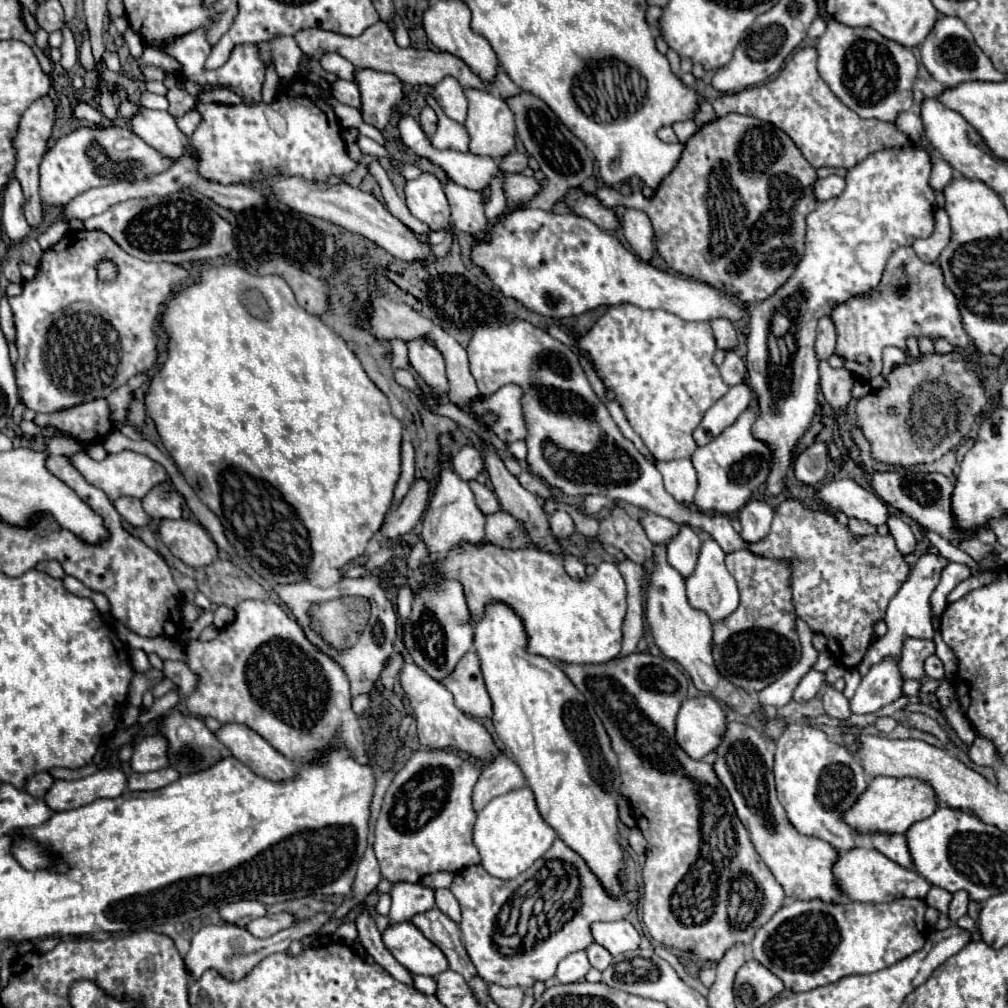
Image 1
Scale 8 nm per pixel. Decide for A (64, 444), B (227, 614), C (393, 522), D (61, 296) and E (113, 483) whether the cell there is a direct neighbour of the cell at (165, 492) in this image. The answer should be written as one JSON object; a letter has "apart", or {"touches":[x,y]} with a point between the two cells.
{"A":"apart","B":"apart","C":"apart","D":"apart","E":{"touches":[153,486]}}

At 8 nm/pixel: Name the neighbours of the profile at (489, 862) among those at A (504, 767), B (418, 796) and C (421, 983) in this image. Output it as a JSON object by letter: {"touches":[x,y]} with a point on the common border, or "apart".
{"A":{"touches":[499,795]},"B":{"touches":[473,841]},"C":"apart"}

